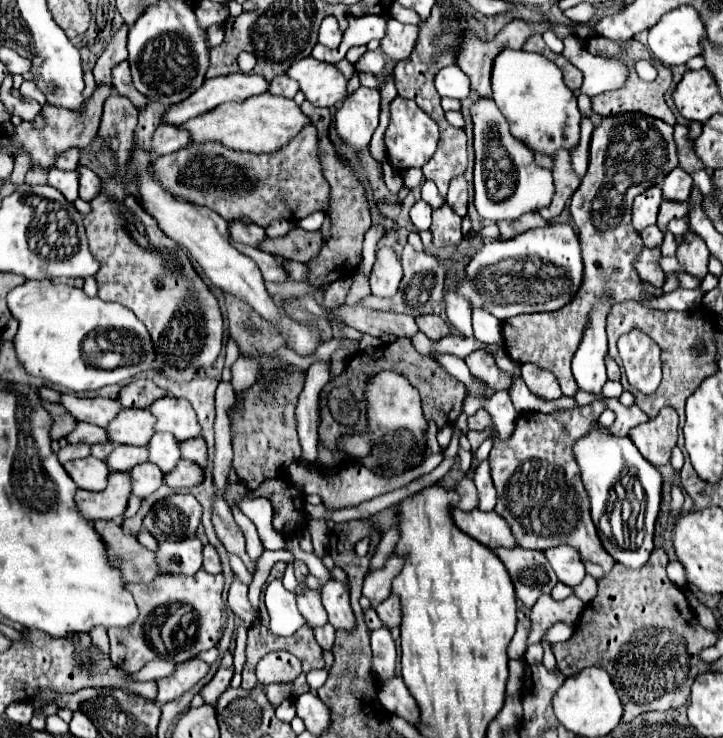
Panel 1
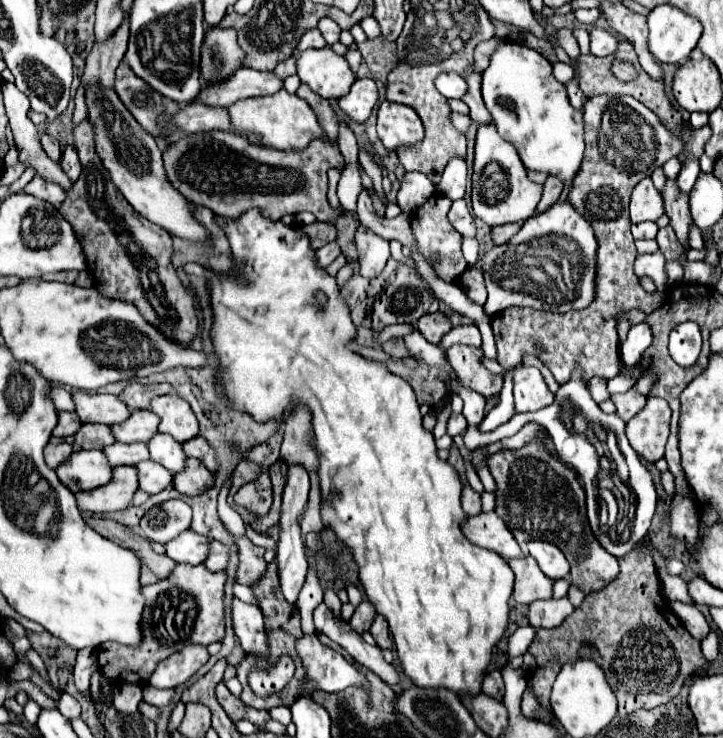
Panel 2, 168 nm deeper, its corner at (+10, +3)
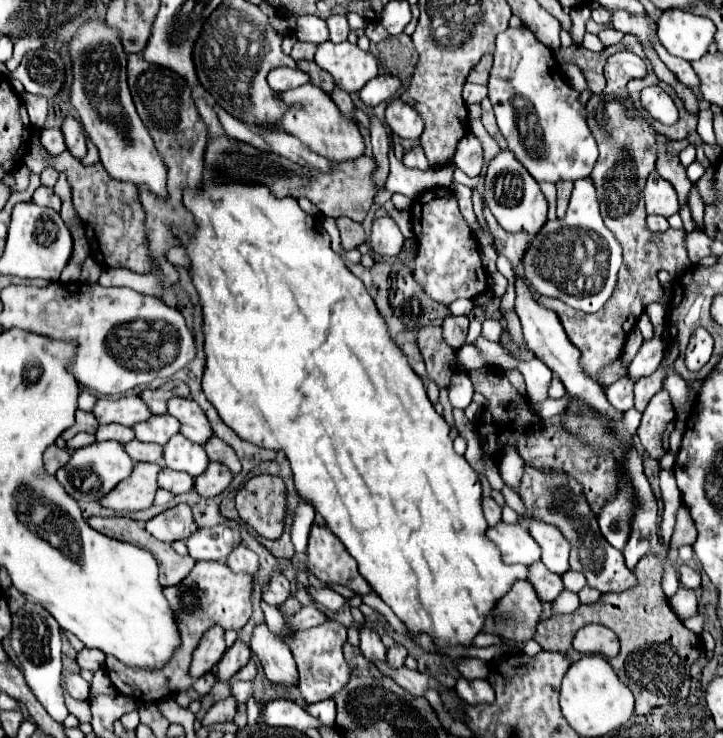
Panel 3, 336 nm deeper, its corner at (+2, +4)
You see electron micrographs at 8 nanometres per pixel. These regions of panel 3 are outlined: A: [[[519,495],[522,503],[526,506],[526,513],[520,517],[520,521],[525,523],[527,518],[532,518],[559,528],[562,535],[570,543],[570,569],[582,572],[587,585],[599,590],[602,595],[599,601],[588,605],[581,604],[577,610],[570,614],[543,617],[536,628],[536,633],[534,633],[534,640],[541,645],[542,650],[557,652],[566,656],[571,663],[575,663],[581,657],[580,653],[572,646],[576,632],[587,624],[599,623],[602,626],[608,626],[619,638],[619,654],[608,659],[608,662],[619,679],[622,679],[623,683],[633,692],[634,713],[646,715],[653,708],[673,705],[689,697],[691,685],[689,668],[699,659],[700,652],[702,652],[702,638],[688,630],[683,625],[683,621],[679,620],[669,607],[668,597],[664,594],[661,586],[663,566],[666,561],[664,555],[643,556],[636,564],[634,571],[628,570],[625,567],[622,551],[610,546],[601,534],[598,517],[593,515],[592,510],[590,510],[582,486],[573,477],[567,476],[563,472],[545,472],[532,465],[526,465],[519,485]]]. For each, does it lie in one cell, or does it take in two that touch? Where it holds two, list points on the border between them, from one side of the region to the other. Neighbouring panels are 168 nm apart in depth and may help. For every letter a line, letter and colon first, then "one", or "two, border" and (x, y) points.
A: two, border (634, 571), (637, 582), (633, 587), (620, 592), (605, 592), (601, 594)

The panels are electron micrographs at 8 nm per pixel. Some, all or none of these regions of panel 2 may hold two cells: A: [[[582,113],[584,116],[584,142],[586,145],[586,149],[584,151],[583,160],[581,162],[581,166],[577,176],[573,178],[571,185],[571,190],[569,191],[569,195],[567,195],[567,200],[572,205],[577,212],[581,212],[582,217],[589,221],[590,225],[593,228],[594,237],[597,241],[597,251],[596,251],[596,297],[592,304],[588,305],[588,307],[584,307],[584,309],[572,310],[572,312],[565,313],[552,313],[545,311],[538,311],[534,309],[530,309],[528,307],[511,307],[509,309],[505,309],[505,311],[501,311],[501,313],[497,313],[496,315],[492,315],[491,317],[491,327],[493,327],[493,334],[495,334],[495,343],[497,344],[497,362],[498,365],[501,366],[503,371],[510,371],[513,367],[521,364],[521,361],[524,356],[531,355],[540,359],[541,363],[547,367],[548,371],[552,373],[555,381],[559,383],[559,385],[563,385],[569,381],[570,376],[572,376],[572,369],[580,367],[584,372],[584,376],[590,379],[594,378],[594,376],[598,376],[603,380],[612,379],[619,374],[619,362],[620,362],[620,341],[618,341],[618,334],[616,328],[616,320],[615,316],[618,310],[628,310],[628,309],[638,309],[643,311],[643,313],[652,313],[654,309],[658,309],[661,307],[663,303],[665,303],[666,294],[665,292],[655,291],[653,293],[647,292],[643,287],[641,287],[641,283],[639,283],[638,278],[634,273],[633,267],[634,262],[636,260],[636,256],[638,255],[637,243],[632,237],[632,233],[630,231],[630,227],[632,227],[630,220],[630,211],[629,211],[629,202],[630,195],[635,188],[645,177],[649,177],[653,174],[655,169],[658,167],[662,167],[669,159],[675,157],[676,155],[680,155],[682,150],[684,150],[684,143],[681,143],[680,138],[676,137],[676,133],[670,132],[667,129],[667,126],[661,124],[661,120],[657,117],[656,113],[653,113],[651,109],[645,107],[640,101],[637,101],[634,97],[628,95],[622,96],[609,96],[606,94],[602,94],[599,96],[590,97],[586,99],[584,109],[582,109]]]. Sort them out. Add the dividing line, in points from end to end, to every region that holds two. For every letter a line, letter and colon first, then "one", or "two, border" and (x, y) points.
A: one

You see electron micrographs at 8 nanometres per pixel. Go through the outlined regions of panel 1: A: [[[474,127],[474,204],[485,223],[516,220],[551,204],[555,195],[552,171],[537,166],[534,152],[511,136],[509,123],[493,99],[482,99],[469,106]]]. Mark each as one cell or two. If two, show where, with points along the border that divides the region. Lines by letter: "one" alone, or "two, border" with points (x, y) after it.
A: one

